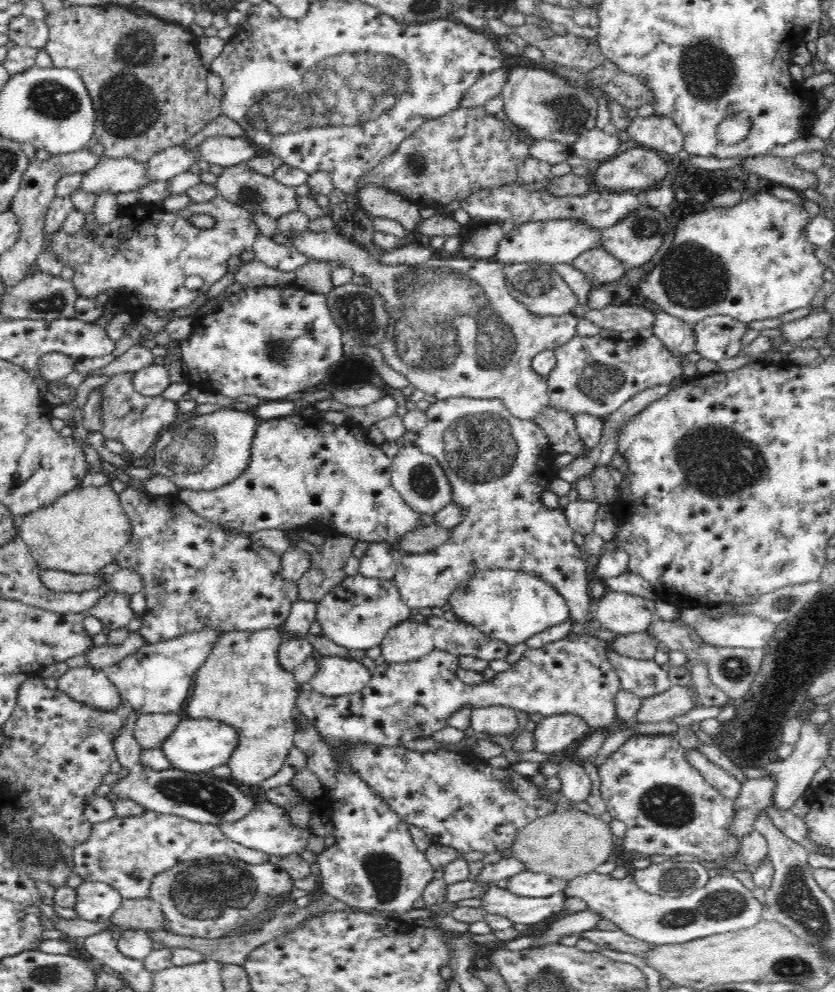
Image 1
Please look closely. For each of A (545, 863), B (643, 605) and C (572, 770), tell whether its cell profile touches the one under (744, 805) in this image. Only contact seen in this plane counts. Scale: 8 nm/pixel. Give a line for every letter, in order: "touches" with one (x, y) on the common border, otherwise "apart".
A: apart
B: apart
C: apart

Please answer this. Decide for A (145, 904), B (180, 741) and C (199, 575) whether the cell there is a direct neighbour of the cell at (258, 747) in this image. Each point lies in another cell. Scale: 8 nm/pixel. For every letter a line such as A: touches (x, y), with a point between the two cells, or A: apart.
A: apart
B: touches (221, 722)
C: touches (263, 628)

